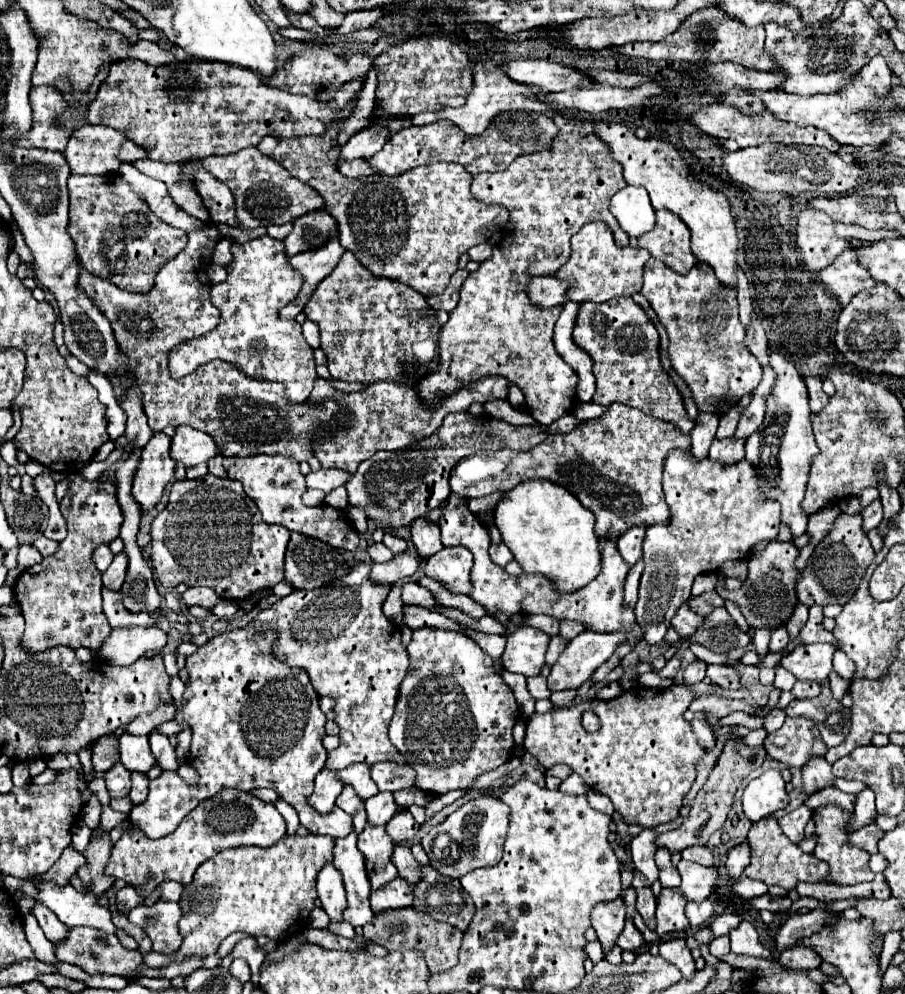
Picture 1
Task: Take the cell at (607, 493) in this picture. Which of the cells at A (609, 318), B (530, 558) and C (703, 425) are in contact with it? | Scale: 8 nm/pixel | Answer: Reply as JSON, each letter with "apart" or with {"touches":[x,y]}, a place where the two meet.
{"A":{"touches":[651,415]},"B":{"touches":[568,490]},"C":{"touches":[690,441]}}

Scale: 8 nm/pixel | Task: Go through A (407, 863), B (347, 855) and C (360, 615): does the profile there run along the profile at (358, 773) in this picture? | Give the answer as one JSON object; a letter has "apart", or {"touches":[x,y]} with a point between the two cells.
{"A":"apart","B":"apart","C":{"touches":[356,762]}}

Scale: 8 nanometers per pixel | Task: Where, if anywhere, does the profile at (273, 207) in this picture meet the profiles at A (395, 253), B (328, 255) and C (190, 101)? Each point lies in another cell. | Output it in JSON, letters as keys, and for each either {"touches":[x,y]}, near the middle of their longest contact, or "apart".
{"A":{"touches":[293,175]},"B":"apart","C":{"touches":[228,153]}}

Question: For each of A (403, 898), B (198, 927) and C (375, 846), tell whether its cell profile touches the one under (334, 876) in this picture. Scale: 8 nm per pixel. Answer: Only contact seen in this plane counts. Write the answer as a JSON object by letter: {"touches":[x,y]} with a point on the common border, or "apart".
{"A":"apart","B":{"touches":[317,876]},"C":"apart"}

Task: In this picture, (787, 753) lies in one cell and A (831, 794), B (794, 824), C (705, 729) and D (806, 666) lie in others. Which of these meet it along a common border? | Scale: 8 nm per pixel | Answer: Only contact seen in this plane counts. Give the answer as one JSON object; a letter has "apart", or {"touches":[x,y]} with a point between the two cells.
{"A":"apart","B":"apart","C":"apart","D":"apart"}

